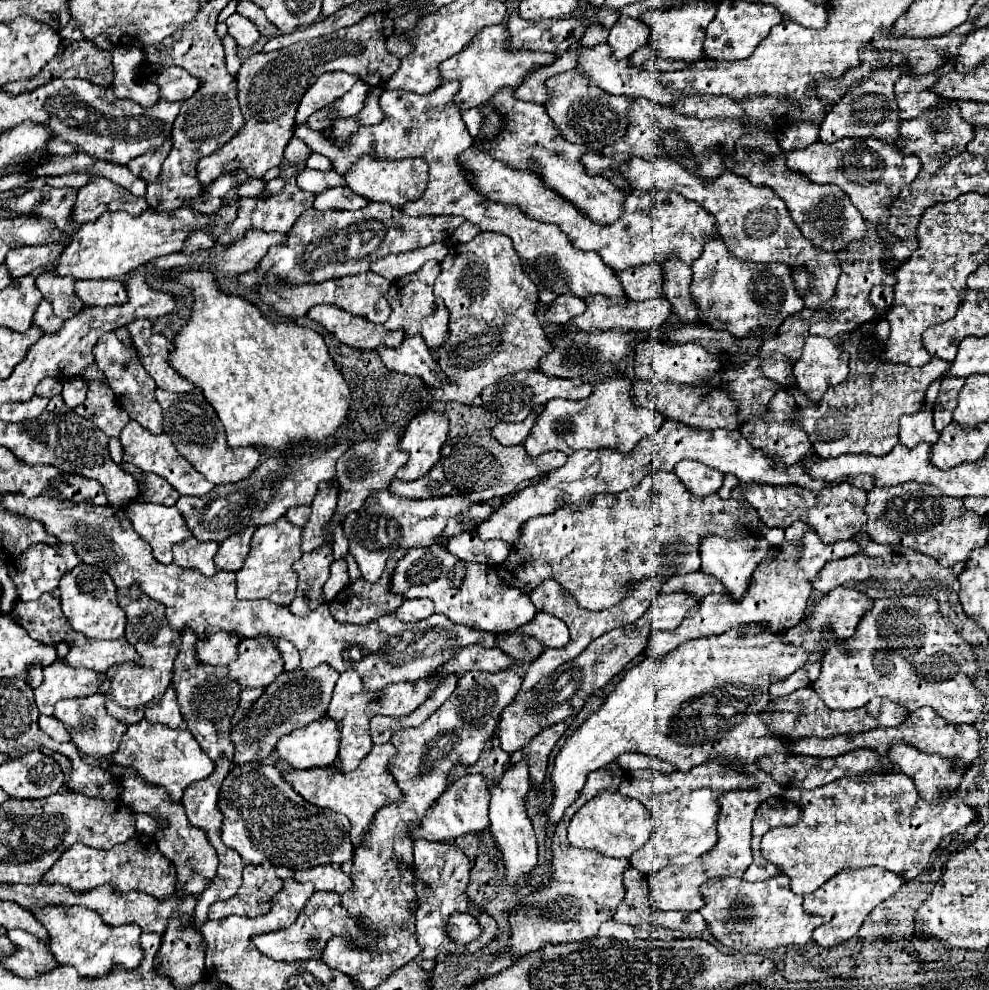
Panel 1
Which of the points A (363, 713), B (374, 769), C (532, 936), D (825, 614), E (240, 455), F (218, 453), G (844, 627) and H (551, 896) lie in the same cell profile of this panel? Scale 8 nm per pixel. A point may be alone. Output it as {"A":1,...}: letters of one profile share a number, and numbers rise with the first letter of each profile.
{"A":1,"B":2,"C":3,"D":4,"E":5,"F":5,"G":4,"H":3}

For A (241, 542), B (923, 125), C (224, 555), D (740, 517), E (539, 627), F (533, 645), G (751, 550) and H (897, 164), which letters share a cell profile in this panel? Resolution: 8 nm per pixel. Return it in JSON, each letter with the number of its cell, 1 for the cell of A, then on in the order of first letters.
{"A":1,"B":2,"C":1,"D":3,"E":4,"F":5,"G":6,"H":7}

